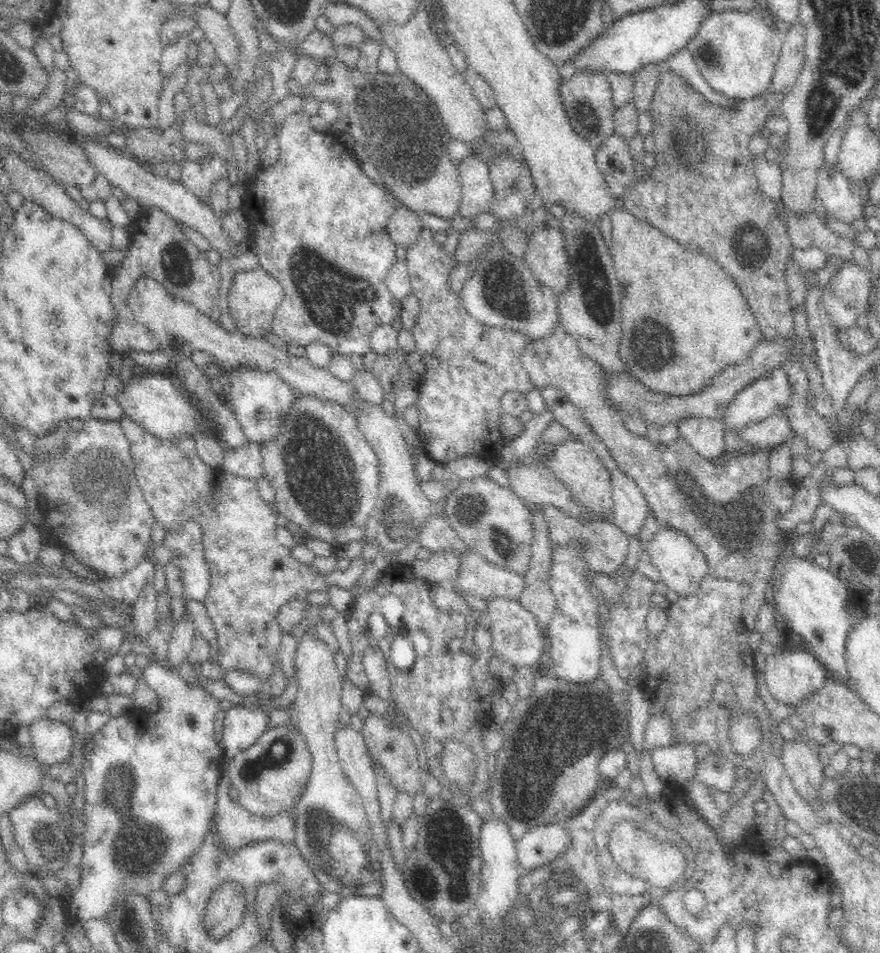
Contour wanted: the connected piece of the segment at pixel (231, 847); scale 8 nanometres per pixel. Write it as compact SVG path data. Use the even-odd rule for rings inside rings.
M222 760L222 773L218 784L217 807L215 821L213 822L213 846L217 850L217 854L227 854L232 856L236 852L240 852L242 848L248 848L252 844L261 844L266 840L276 840L281 843L293 844L295 838L295 828L292 829L292 820L289 814L282 814L276 818L256 818L246 812L236 800L233 800L229 794L231 784L227 778L226 760Z

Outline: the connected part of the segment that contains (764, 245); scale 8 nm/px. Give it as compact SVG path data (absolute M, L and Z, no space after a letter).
M660 66L658 84L648 109L652 117L651 135L652 138L654 138L653 157L655 158L655 167L647 172L649 175L647 182L649 183L650 190L649 192L640 194L638 193L638 188L636 188L636 190L628 189L627 193L621 198L625 202L624 209L628 210L634 217L637 217L638 220L656 226L665 235L670 235L670 237L676 239L682 245L698 247L698 249L702 249L702 251L711 254L714 259L720 263L720 266L734 278L736 285L741 289L742 293L744 293L749 307L758 321L763 338L766 339L785 337L793 332L794 318L790 311L789 290L785 281L785 266L787 258L793 254L794 248L786 232L785 224L780 219L781 212L779 211L777 203L760 191L760 185L755 175L756 171L753 163L753 154L750 149L748 149L748 144L750 144L750 138L762 129L766 122L773 120L773 118L777 116L774 112L780 108L780 104L784 102L786 95L784 91L774 91L774 89L768 88L762 96L758 96L758 98L754 100L738 100L738 103L740 103L738 112L724 110L723 108L718 108L710 104L689 82L682 79L680 74L675 74L675 71L670 68L666 70L666 68Z

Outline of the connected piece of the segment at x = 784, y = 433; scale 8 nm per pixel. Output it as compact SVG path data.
M784 415L771 417L768 421L753 425L738 435L741 435L750 445L762 450L778 448L788 444L794 438L791 423Z

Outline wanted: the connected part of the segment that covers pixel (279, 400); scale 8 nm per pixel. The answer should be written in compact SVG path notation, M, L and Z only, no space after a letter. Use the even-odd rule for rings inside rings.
M218 363L218 368L228 378L229 389L225 390L224 400L244 430L246 439L260 444L276 436L278 428L284 424L284 417L290 404L294 404L296 398L284 379L280 377L280 373L274 367L264 370L250 363L238 365L235 369L234 367L226 369L224 365Z

